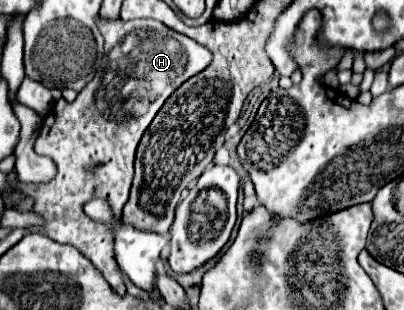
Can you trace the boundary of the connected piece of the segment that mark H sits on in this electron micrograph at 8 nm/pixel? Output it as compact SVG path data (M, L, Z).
M97 16L95 22L105 38L105 54L99 58L93 80L85 84L73 102L59 98L53 104L55 118L43 120L35 140L35 152L51 158L57 174L45 184L17 182L17 186L35 198L33 212L39 212L45 220L41 230L31 228L31 232L43 232L55 242L75 246L103 272L119 294L125 294L125 284L117 272L111 248L111 232L103 224L95 224L81 206L91 196L107 196L115 216L121 216L121 208L129 198L135 150L143 132L163 102L185 80L211 64L211 50L153 18L123 22L121 18L103 20Z

